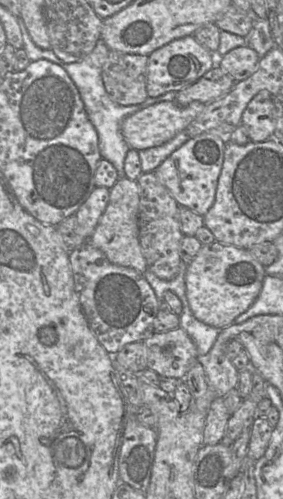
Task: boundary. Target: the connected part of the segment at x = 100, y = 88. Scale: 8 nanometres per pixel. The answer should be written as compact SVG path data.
M18 17L17 21L22 34L23 49L27 53L27 56L31 60L31 62L40 59L49 60L55 64L60 65L72 79L83 101L86 113L98 134L99 150L101 157L109 161L115 167L119 178L124 177L124 160L127 155L127 152L131 148L124 140L124 137L121 132L121 124L123 120L127 116L134 114L135 112L138 112L153 104L160 103L163 101L175 101L175 96L177 92L167 92L158 97L148 96L145 101L140 104L130 106L119 105L113 102L108 97L103 84L102 67L107 59L110 49L107 47L107 45L102 39L99 39L94 49L80 61L65 63L55 55L52 49L42 49L36 46L30 38L30 35L26 29L25 23L22 18Z

